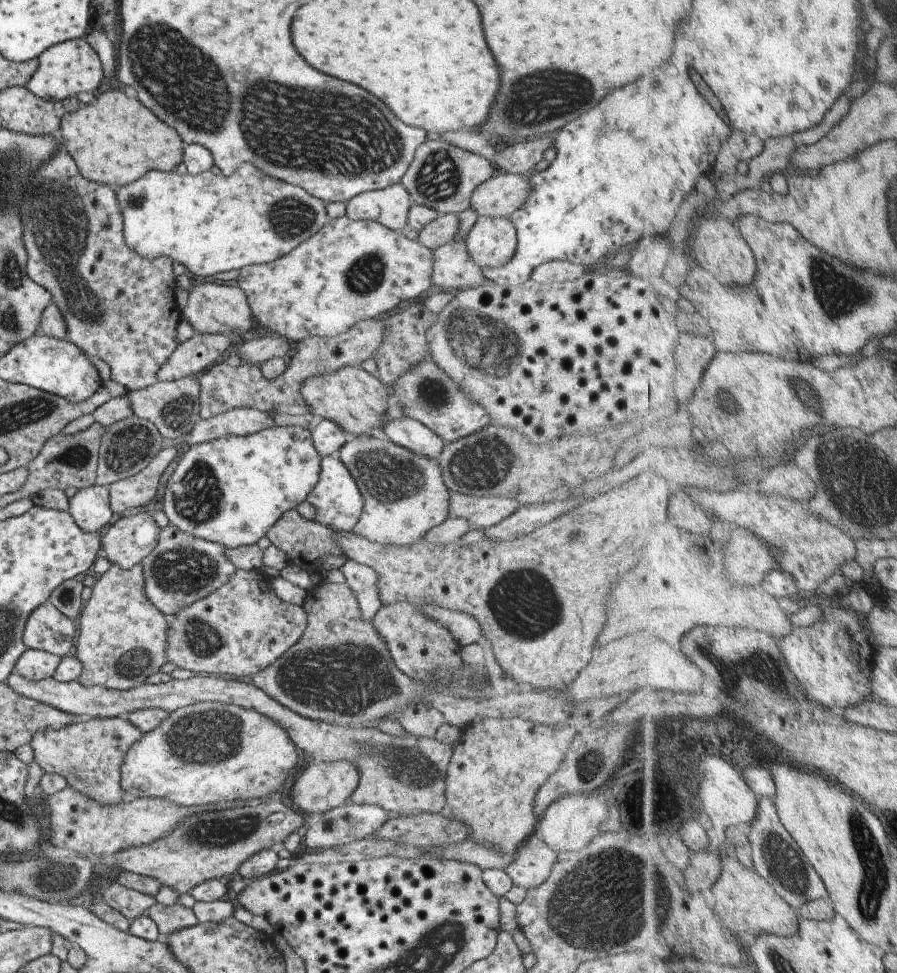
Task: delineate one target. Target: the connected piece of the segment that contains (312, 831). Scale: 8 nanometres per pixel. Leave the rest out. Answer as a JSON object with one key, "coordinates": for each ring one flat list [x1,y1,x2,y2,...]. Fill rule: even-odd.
{"coordinates":[[347,800,340,807,331,808,323,814,312,817,305,826,302,841,307,848,315,849,343,846,361,838,369,838,386,820,387,814,382,808,375,805,356,805]]}

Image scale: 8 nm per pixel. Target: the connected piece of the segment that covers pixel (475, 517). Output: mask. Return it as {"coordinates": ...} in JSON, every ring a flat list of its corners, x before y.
{"coordinates":[[454,492,448,500,448,518,463,519,469,530,484,530,509,516,517,506,512,497,476,497]]}

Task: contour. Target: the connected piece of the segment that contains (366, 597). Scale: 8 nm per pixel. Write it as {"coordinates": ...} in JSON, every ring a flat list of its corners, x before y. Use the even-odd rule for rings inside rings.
{"coordinates":[[347,559,337,571,357,598,361,616,371,620,382,605,378,595,378,574,367,565]]}

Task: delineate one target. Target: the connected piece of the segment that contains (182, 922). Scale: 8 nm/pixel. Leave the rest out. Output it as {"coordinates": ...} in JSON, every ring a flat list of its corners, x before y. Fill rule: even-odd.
{"coordinates":[[153,903,146,913,155,923,159,934,166,935,198,923,191,908,177,903,169,906]]}

